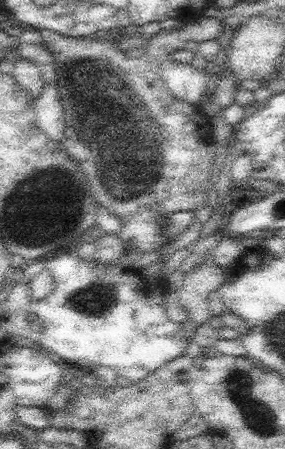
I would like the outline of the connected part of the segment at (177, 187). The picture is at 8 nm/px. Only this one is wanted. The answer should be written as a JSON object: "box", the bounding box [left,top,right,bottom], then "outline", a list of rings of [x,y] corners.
{"box":[37,17,227,252],"outline":[[[201,17],[200,22],[184,24],[183,27],[177,30],[161,30],[157,35],[150,37],[151,44],[147,47],[147,50],[136,56],[130,58],[122,50],[119,50],[114,46],[114,41],[108,41],[102,37],[76,37],[76,36],[64,36],[63,34],[41,28],[37,31],[43,36],[42,45],[52,51],[55,71],[57,74],[56,84],[59,97],[61,98],[64,110],[65,110],[65,125],[67,126],[66,138],[63,145],[66,147],[71,159],[79,168],[82,169],[92,192],[94,192],[94,198],[100,202],[100,205],[113,210],[121,219],[124,228],[120,230],[120,239],[126,250],[136,250],[136,252],[154,252],[158,248],[162,248],[166,244],[166,238],[163,236],[163,230],[161,222],[164,217],[174,214],[174,212],[182,212],[185,210],[196,210],[200,205],[203,205],[208,200],[208,188],[210,188],[210,172],[214,168],[214,160],[216,160],[216,154],[214,153],[214,139],[212,139],[212,132],[214,125],[205,113],[200,105],[193,105],[185,100],[178,100],[167,87],[167,84],[161,77],[161,68],[163,62],[166,61],[174,52],[184,49],[186,43],[194,40],[200,42],[206,42],[206,40],[225,39],[227,37],[227,28],[224,24],[224,19],[218,17]]]}

